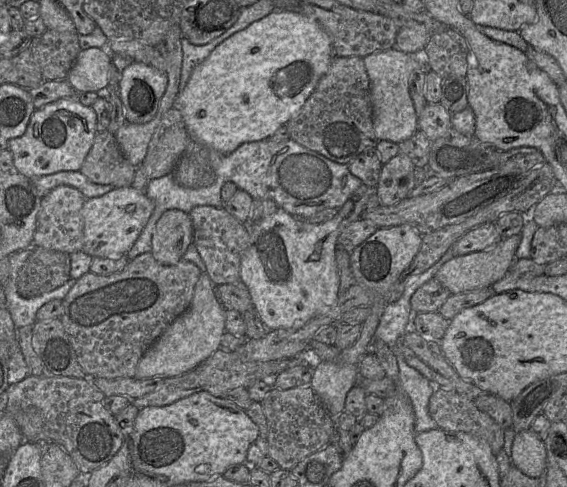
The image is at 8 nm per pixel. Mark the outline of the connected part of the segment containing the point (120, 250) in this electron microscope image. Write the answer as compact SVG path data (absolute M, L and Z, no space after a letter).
M133 187L114 188L103 196L86 199L83 207L84 243L81 252L91 258L120 258L128 253L148 223L154 202Z

